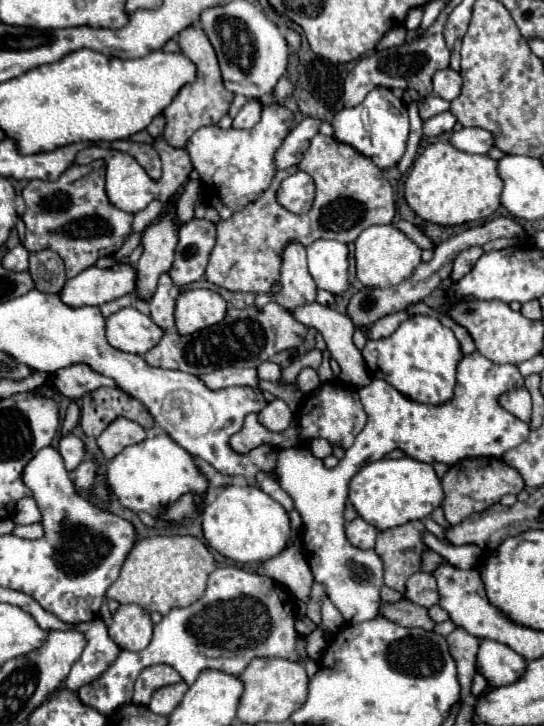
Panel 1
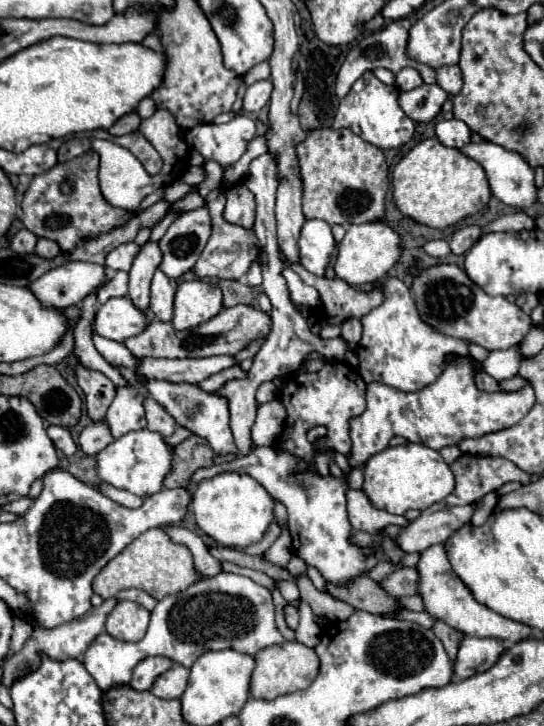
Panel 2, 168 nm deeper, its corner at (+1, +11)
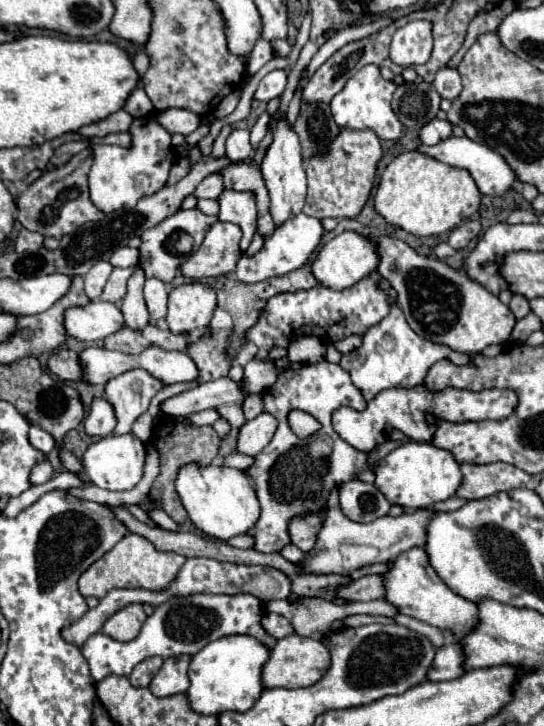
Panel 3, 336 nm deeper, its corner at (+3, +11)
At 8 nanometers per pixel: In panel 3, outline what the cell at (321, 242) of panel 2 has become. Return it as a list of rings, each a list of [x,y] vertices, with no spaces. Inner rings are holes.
[[[299,213],[299,215],[291,217],[289,221],[275,227],[275,231],[265,239],[263,249],[259,253],[255,253],[255,255],[243,253],[241,255],[241,259],[237,261],[237,267],[235,267],[237,281],[241,281],[241,283],[259,283],[259,281],[265,281],[269,277],[285,275],[293,269],[299,269],[301,265],[307,263],[311,253],[317,249],[317,245],[321,241],[321,235],[323,235],[323,227],[321,227],[319,219],[309,217],[305,213]]]

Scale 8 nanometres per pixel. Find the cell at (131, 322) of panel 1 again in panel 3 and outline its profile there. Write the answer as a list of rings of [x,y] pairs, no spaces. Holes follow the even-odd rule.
[[[91,301],[83,307],[69,307],[63,313],[65,333],[77,341],[103,341],[125,325],[123,313],[117,305],[107,301]]]

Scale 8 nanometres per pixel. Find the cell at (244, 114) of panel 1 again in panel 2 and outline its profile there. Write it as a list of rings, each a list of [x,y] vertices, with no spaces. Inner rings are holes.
[[[259,81],[259,83],[249,85],[243,99],[243,111],[257,113],[261,107],[265,107],[271,97],[271,89],[273,89],[271,81]]]

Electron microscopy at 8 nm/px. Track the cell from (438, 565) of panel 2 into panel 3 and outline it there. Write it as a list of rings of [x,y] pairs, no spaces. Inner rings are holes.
[[[423,547],[409,549],[401,555],[397,555],[393,561],[389,561],[389,569],[383,575],[385,581],[385,601],[397,607],[399,613],[415,617],[419,621],[431,623],[433,627],[441,631],[451,631],[457,635],[465,635],[477,625],[477,605],[473,601],[467,601],[465,597],[453,593],[433,571],[433,567],[427,561],[427,553]]]

